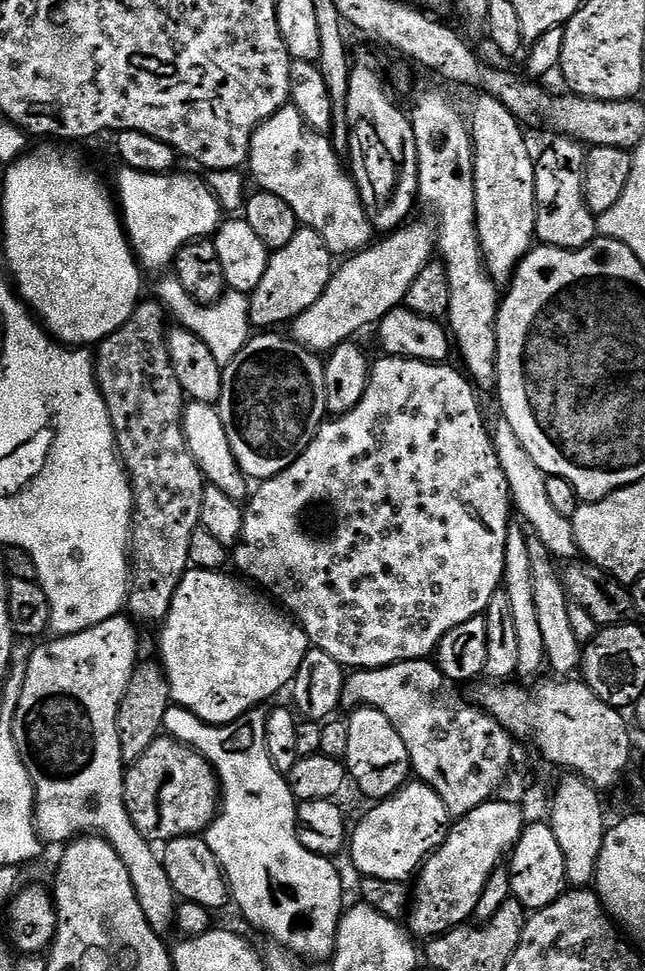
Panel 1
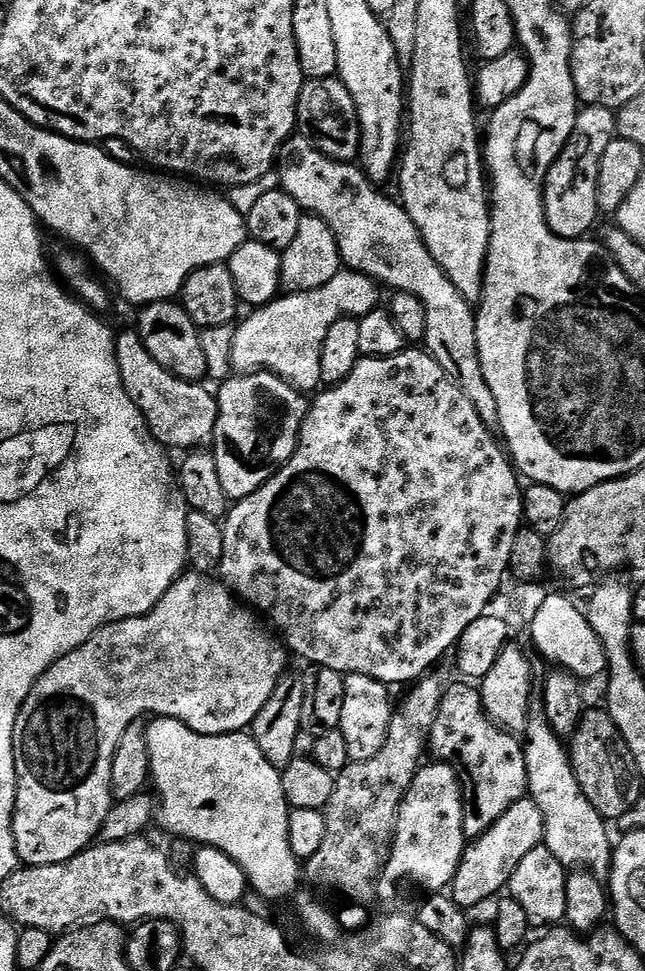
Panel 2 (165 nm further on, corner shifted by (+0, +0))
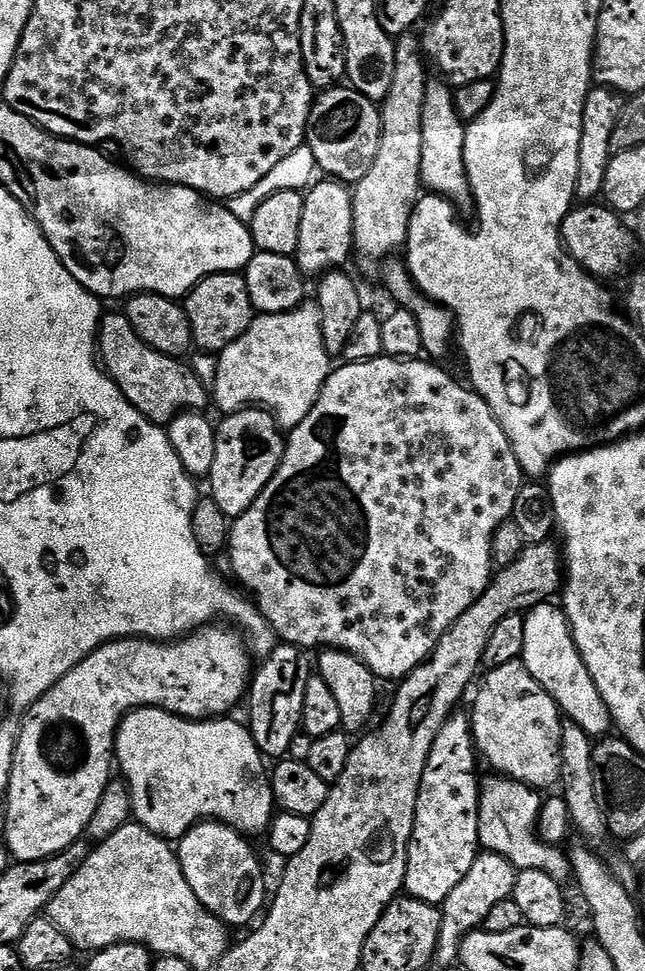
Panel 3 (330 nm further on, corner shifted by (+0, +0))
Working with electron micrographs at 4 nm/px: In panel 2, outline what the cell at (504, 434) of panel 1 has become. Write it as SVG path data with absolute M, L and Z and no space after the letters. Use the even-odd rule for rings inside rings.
M294 134L280 149L278 157L278 172L280 168L279 187L290 194L290 198L294 198L298 202L298 206L304 209L305 213L322 218L326 222L326 226L330 226L330 230L336 235L338 242L338 250L340 258L345 269L361 272L375 280L377 285L383 286L388 290L405 292L406 294L414 294L422 302L422 306L426 306L426 334L422 341L423 347L438 362L438 366L442 366L442 370L446 370L446 374L457 384L462 390L462 394L466 394L466 398L470 398L470 402L474 402L474 410L478 410L478 418L482 418L482 422L490 429L499 429L500 419L498 418L498 402L494 402L494 390L490 390L490 382L486 382L486 374L482 374L482 366L480 365L480 355L478 354L478 334L476 333L476 313L473 305L466 302L466 298L462 298L462 294L458 294L458 290L454 290L454 282L450 282L450 278L446 278L446 274L442 270L442 266L438 266L438 262L434 262L434 258L430 254L430 250L426 250L426 242L422 242L422 234L418 234L418 226L414 226L414 222L410 218L410 214L406 214L404 205L392 200L388 196L380 193L381 189L369 180L368 175L364 173L363 168L355 163L347 160L331 160L326 154L319 152L314 145L305 138L305 136Z

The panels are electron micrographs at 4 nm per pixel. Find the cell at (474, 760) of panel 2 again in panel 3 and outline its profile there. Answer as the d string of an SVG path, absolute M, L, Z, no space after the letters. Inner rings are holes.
M499 774L489 775L489 780L485 779L483 783L480 785L480 809L478 810L478 838L480 839L480 846L484 852L493 852L494 854L498 854L502 858L506 858L511 862L513 866L517 870L523 870L529 868L530 870L542 870L544 874L550 874L550 878L554 878L555 880L564 882L572 876L572 861L569 859L567 855L564 856L560 853L561 849L559 847L553 846L551 844L544 843L543 840L540 839L540 834L538 831L538 825L540 822L540 806L542 803L542 796L539 791L535 788L529 788L526 784L519 784L516 780L507 779Z

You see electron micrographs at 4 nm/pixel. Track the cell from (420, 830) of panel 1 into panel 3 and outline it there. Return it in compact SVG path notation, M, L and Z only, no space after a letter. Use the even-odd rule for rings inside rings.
M457 710L448 717L448 721L438 730L434 746L426 758L426 770L422 774L422 786L418 790L418 806L414 814L414 830L408 843L408 861L403 891L427 904L443 905L444 900L470 874L476 857L481 851L478 838L478 810L480 809L481 777L476 777L478 753L476 742L472 739L472 722L467 711Z

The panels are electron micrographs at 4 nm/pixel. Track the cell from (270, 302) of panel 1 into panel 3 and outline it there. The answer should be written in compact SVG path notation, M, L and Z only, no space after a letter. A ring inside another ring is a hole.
M324 178L321 181L321 184L313 183L304 192L302 227L298 233L298 250L294 257L296 265L308 278L319 278L325 272L343 269L344 263L351 261L354 256L353 193L338 180Z

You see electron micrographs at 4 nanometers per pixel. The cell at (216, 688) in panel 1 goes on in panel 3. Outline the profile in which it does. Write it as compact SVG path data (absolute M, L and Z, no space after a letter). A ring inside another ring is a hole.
M216 626L198 628L183 638L167 642L139 638L111 640L82 658L70 674L62 677L23 713L6 793L8 809L4 812L4 840L13 861L53 856L87 833L90 818L94 818L94 810L98 810L98 798L102 798L102 790L106 790L113 775L116 732L128 713L137 708L162 708L185 720L211 720L227 717L231 713L228 711L245 699L254 675L249 645L235 627L212 627Z

